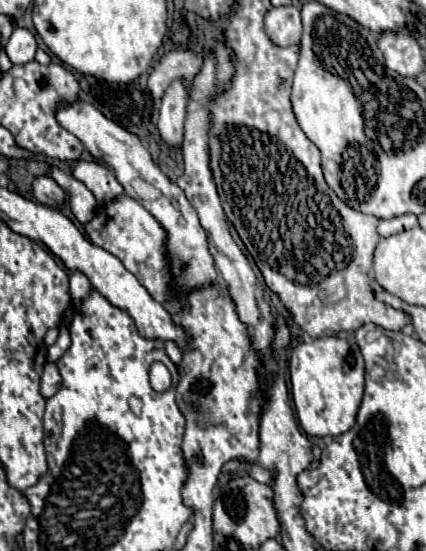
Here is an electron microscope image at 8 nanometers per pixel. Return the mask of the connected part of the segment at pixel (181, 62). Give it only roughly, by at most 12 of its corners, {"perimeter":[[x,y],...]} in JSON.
{"perimeter":[[174,49],[148,77],[152,97],[160,99],[174,77],[190,85],[202,53]]}

